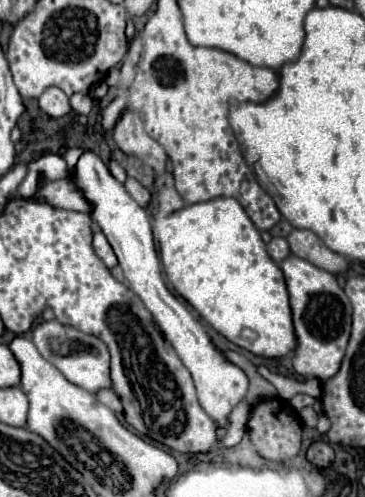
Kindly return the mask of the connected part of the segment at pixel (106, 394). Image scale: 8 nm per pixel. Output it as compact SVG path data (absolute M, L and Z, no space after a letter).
M102 389L102 391L98 391L96 393L96 397L98 397L98 401L100 403L104 403L106 407L110 407L114 413L122 413L124 409L122 409L122 403L120 403L120 399L118 399L118 395L112 391L112 389Z

